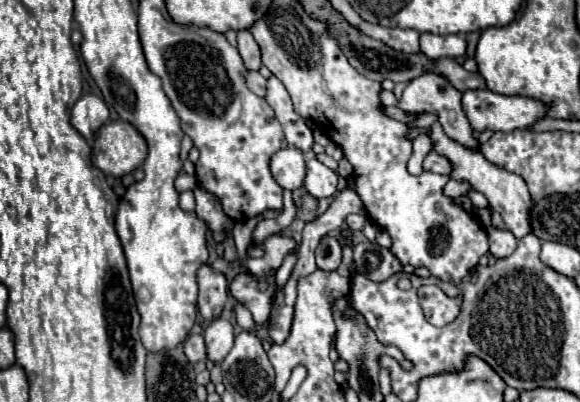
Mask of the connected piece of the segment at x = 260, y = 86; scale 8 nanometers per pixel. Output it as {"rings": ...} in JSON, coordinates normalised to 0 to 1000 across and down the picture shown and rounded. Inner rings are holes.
{"rings":[[[429,179],[429,184],[426,184],[426,214],[429,214],[429,224],[440,229],[443,239],[457,244],[457,234],[460,234],[460,199],[457,199],[447,179]]]}

